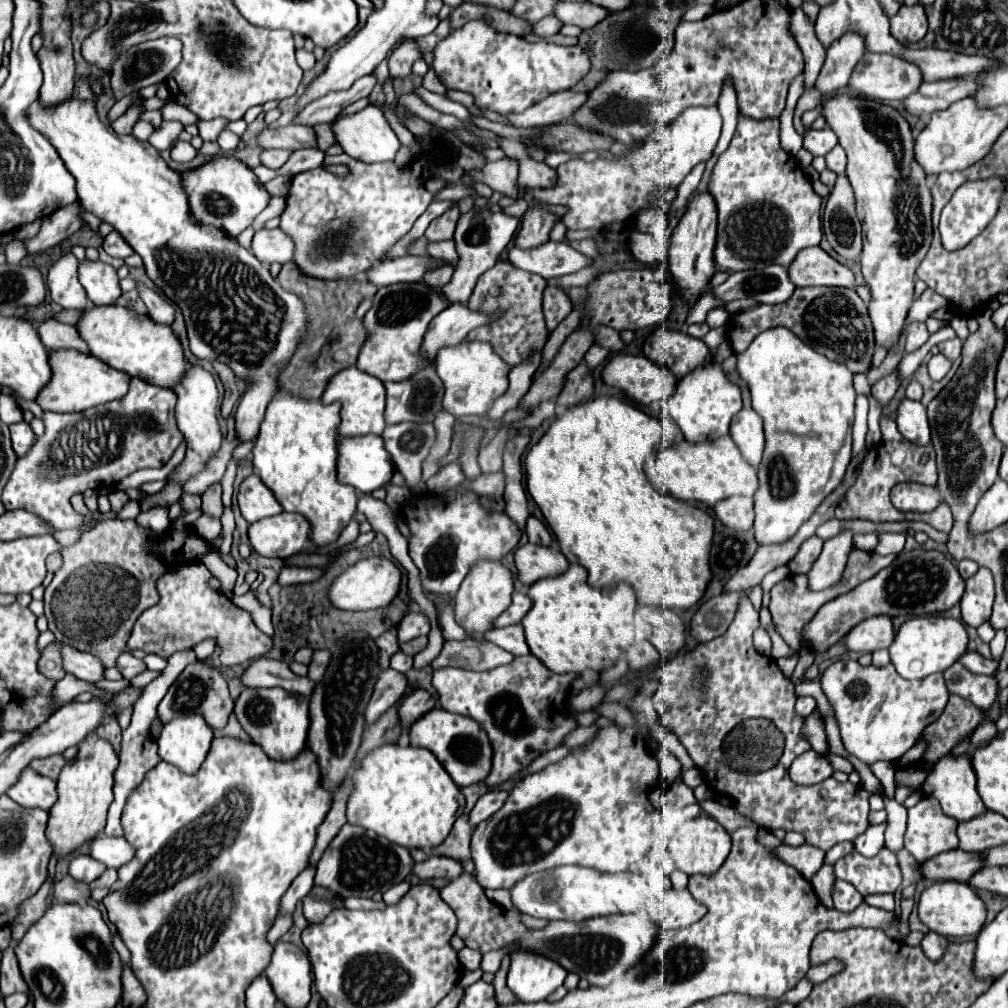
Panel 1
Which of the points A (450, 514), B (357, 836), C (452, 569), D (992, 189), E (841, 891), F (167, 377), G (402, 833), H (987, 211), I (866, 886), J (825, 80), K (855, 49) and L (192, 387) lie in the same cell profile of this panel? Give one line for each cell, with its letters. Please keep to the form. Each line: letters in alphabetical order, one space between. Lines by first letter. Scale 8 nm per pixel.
A C
B
D H
E
F
G
I
J K
L

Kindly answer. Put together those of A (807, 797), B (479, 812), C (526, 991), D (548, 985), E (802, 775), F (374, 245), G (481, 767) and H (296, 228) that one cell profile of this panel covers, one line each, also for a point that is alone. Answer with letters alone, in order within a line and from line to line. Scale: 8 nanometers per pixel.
A
B
C D
E
F H
G

